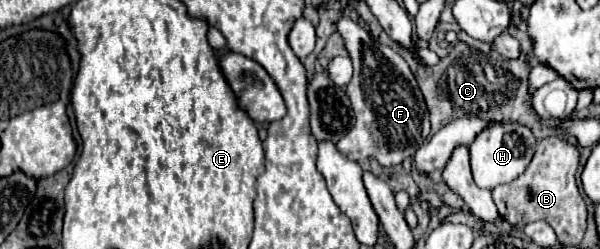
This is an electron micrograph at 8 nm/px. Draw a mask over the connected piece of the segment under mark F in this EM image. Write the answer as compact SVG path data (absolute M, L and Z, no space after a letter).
M341 18L337 22L337 30L343 38L343 44L349 52L349 58L353 62L353 78L347 84L347 96L351 100L351 108L355 112L355 126L351 128L351 132L347 136L343 136L337 142L337 148L343 156L347 156L349 160L367 160L367 158L377 158L377 162L385 168L397 166L401 164L405 158L411 158L417 148L429 138L429 112L425 108L425 100L421 96L421 90L417 86L417 80L411 72L411 68L407 66L407 62L389 46L379 44L371 38L371 34L355 20L351 18Z

